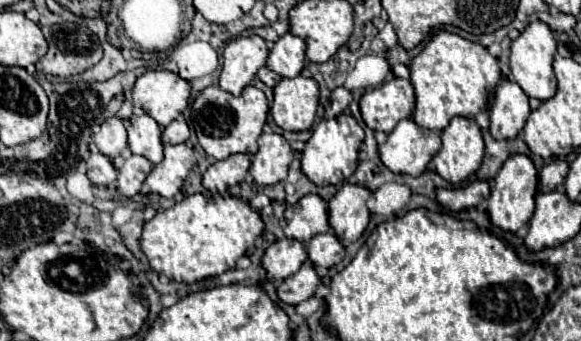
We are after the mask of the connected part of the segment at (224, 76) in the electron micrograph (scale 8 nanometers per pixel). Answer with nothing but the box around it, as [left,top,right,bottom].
[220,35,268,97]

